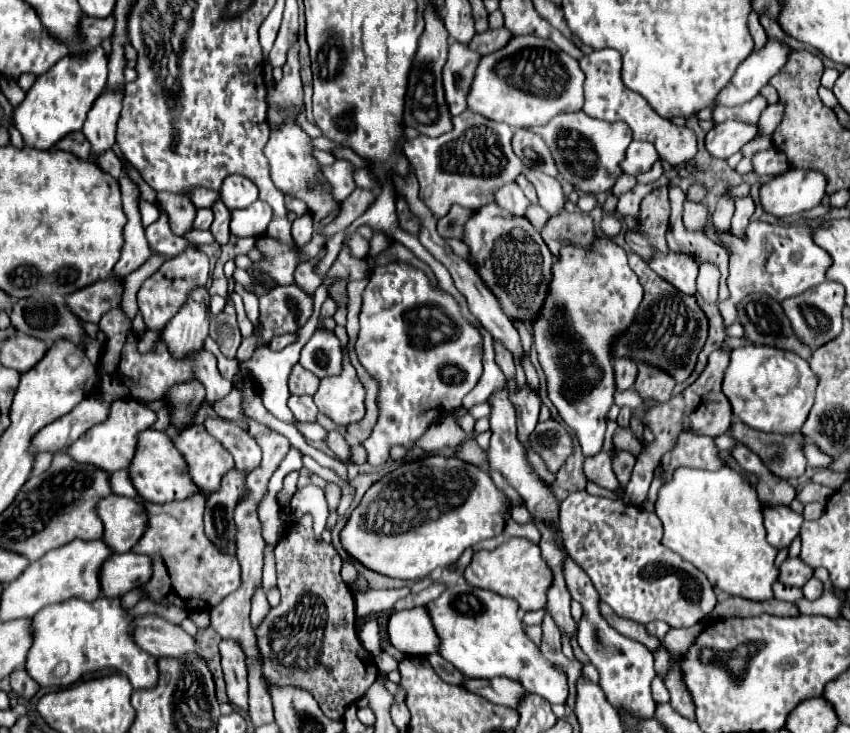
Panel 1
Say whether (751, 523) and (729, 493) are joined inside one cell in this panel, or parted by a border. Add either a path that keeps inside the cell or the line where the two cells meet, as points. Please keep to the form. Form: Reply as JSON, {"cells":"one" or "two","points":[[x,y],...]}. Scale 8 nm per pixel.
{"cells":"one","points":[[738,508]]}

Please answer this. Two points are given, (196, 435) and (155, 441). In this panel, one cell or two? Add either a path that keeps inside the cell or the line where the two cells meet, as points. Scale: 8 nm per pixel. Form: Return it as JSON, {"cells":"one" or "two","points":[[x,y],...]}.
{"cells":"two","points":[[173,439],[175,448],[184,456],[190,471],[189,476],[194,481],[198,491]]}

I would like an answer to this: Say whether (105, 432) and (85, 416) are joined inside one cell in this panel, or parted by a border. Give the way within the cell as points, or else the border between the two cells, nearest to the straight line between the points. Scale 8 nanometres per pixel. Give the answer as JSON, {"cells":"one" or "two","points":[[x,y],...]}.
{"cells":"two","points":[[58,453],[60,449],[66,449],[77,438],[86,434],[87,430],[107,420],[110,414],[110,403]]}

